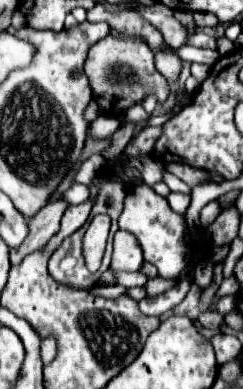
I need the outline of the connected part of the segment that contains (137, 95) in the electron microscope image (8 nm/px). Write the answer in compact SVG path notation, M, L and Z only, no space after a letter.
M106 36L104 40L96 42L90 48L84 72L90 80L90 88L98 112L104 116L112 116L112 100L114 100L114 116L124 118L124 114L132 106L142 104L148 96L156 96L160 104L166 102L170 96L170 88L164 76L154 68L154 54L142 38Z

